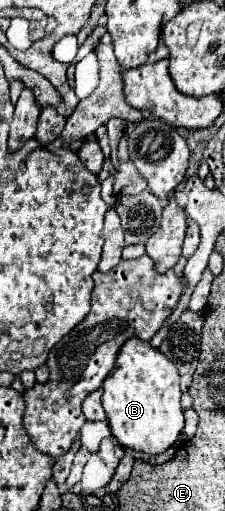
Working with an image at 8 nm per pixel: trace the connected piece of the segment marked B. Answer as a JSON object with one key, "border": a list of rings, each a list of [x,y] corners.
{"border":[[[131,338],[121,346],[113,374],[103,382],[103,408],[113,436],[123,448],[151,456],[163,454],[183,432],[181,388],[175,364],[149,342]]]}

